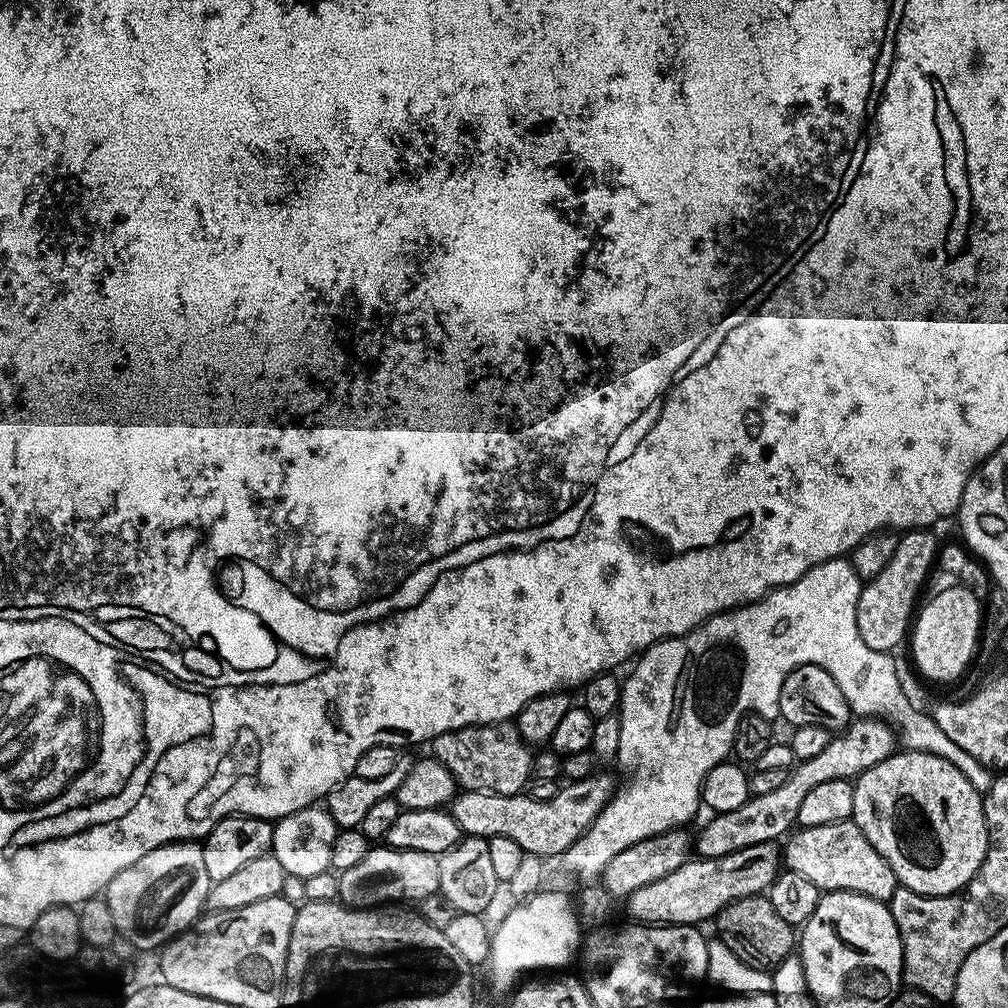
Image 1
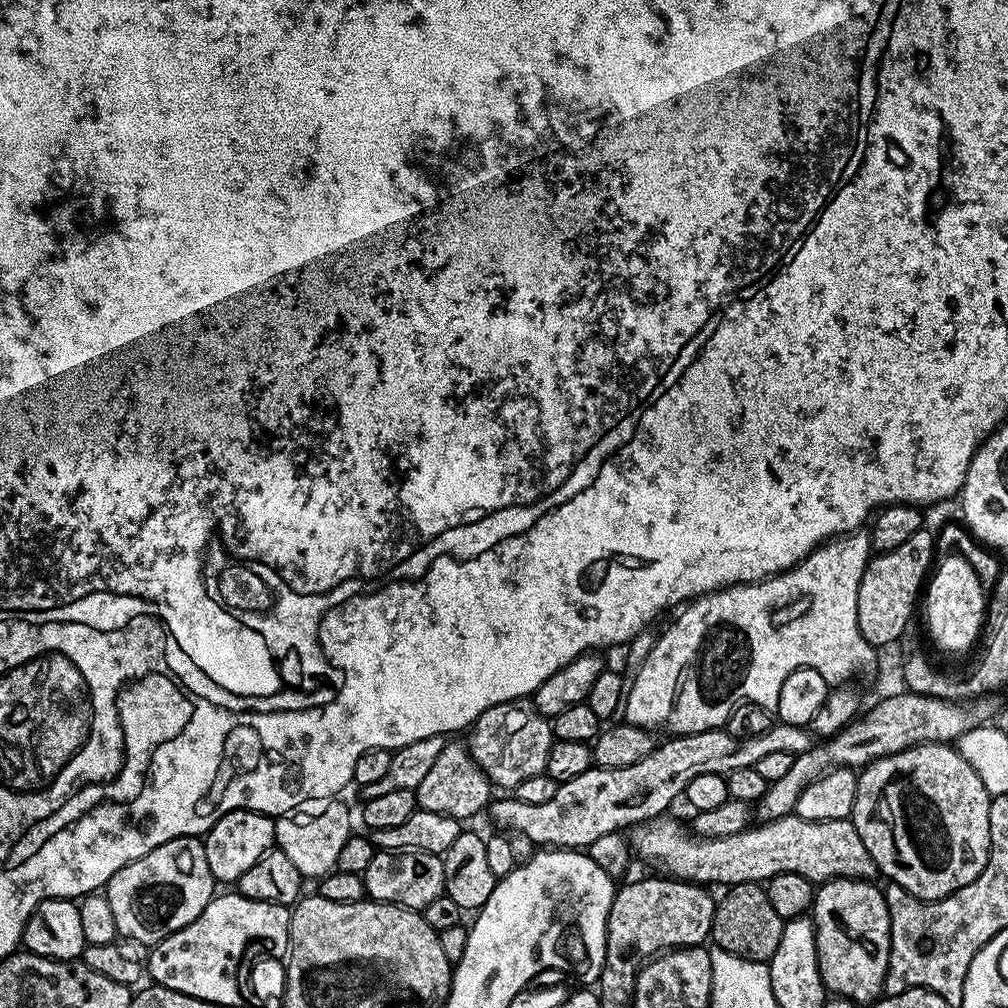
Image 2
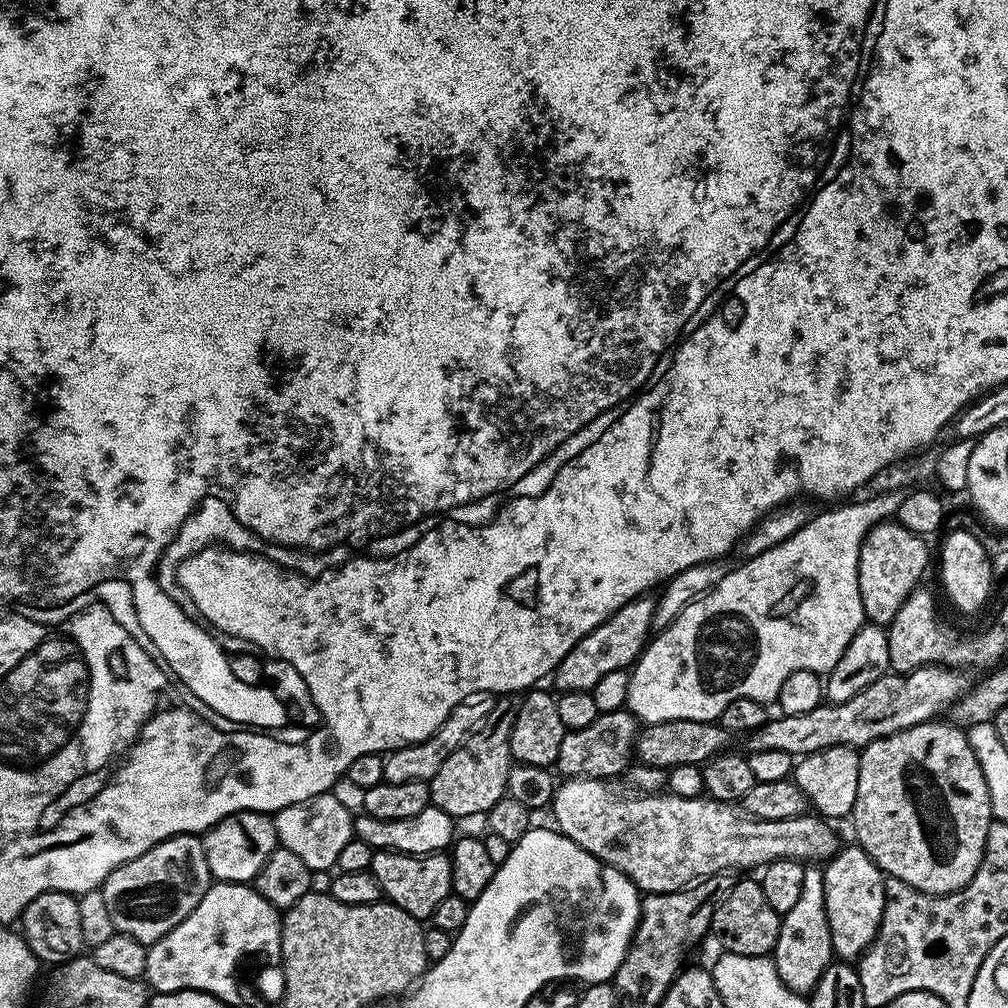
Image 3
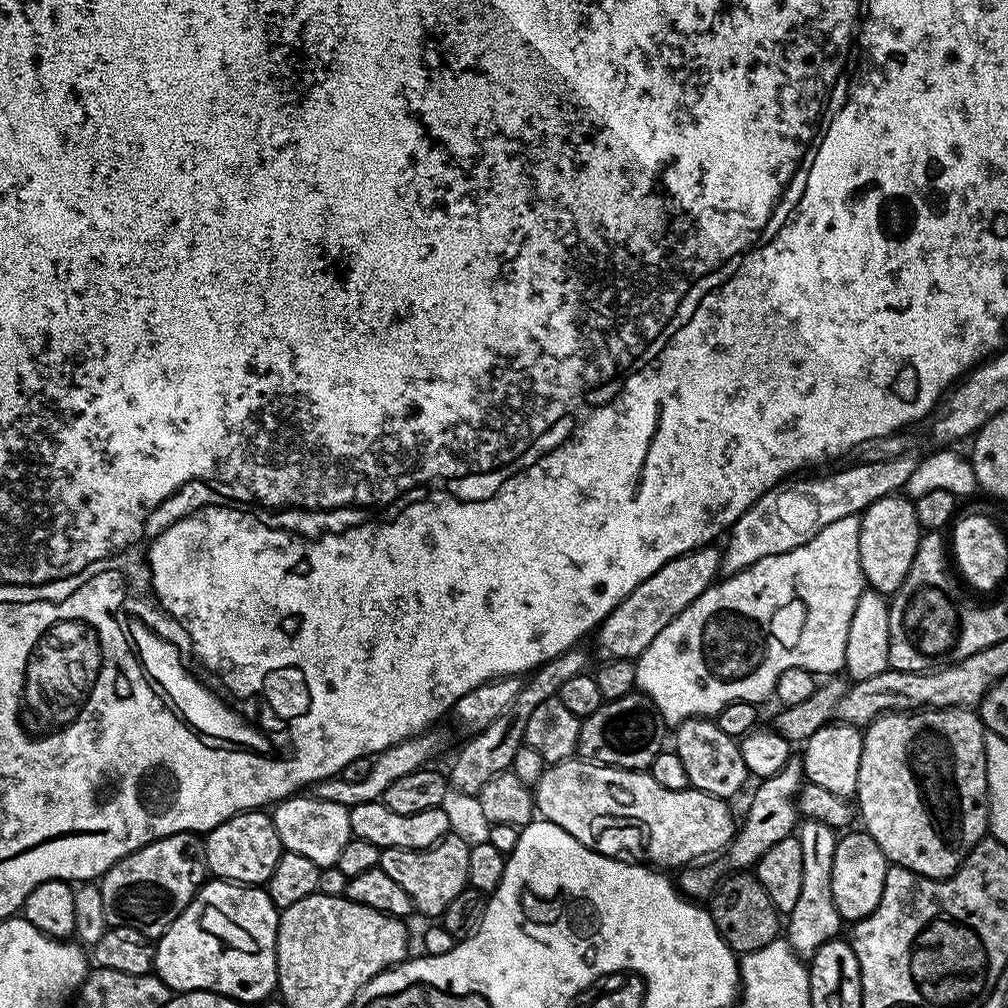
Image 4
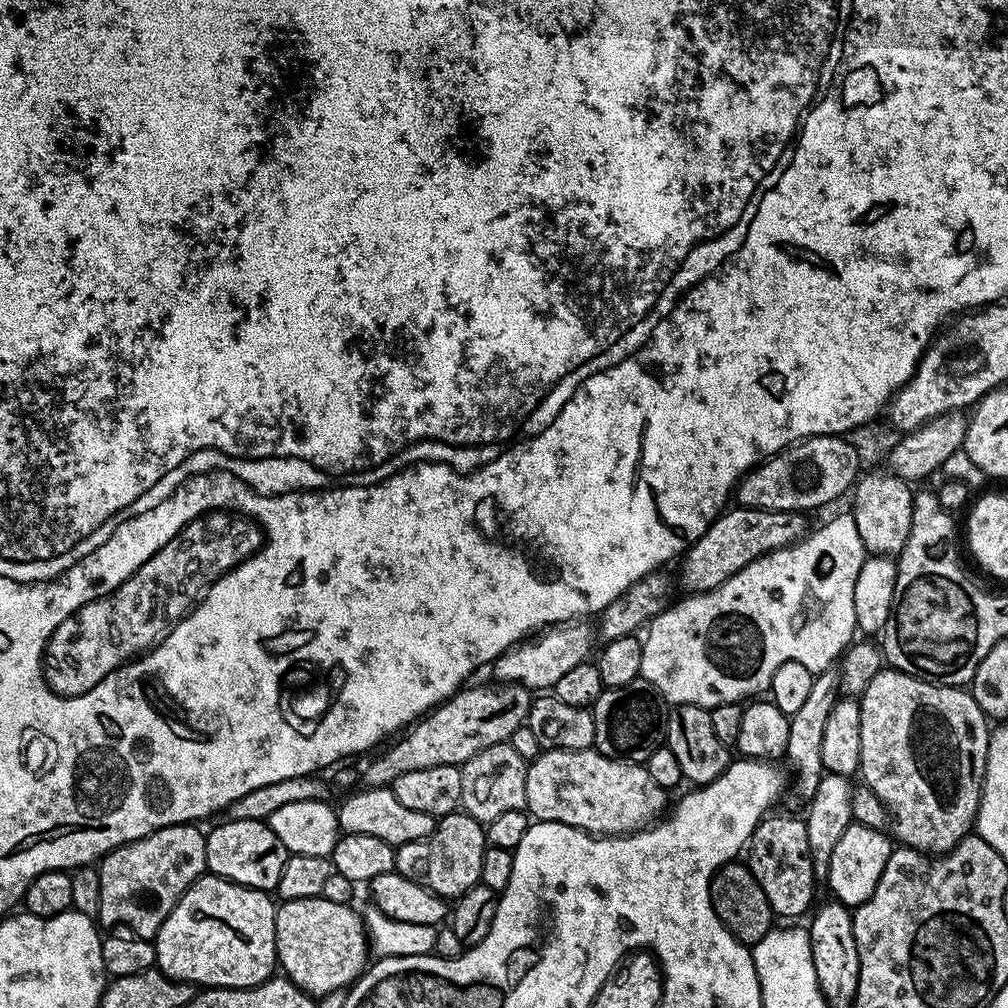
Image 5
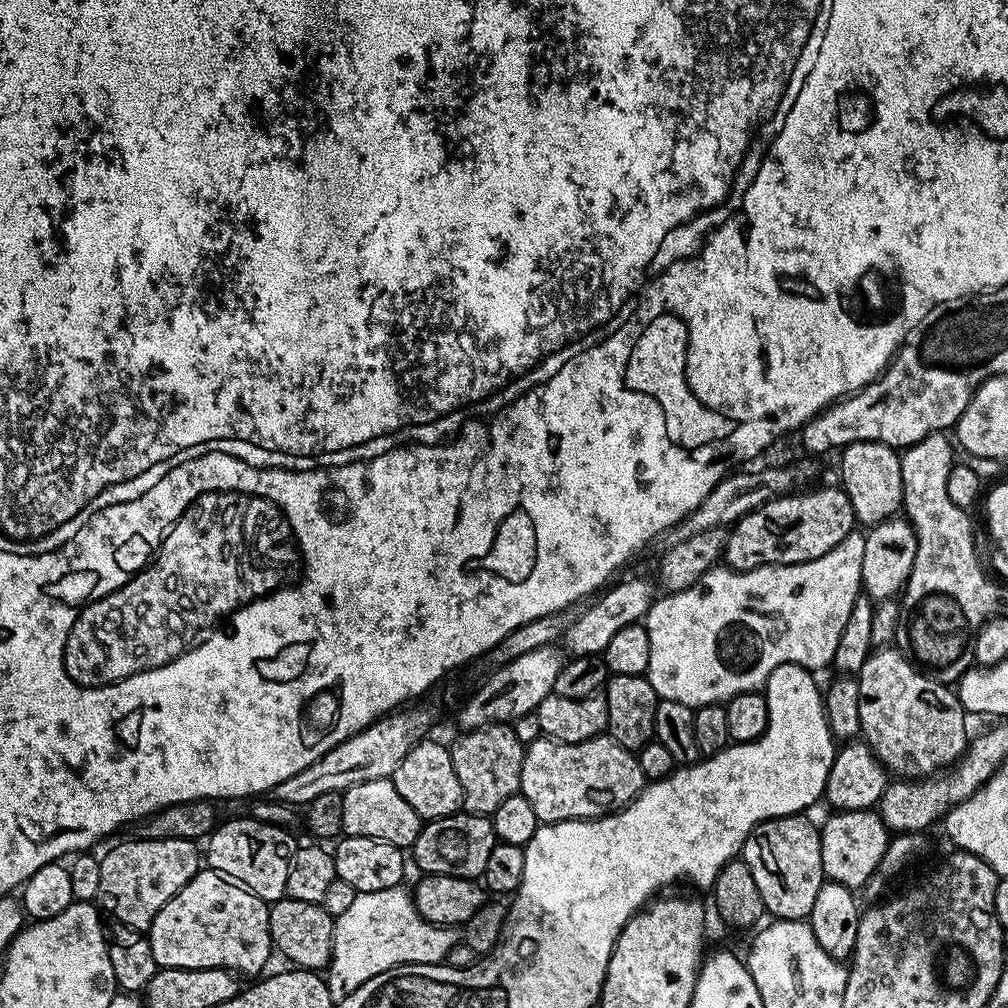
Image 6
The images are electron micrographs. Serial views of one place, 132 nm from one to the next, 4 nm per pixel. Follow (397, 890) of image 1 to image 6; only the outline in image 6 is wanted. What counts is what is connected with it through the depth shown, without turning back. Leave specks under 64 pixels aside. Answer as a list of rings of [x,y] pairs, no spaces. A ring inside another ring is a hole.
[[[461,810],[452,816],[427,821],[412,843],[410,860],[421,868],[421,873],[429,876],[461,876],[467,880],[476,880],[483,877],[490,850],[494,850],[497,842],[491,819],[487,815]]]

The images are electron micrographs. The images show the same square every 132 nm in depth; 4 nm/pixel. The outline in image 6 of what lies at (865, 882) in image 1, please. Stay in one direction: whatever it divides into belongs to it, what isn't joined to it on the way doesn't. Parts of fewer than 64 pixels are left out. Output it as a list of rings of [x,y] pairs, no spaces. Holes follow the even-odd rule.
[[[607,734],[577,744],[559,744],[557,740],[541,738],[524,749],[518,792],[534,806],[534,814],[545,824],[557,824],[560,820],[595,820],[597,816],[619,812],[645,788],[642,766],[638,766],[636,757],[633,749],[623,748]]]

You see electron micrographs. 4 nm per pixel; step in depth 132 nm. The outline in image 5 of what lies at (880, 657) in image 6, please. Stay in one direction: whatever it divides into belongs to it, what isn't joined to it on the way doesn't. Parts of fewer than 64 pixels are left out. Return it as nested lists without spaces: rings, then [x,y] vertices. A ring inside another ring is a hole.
[[[891,666],[881,668],[870,686],[858,698],[860,713],[862,714],[862,750],[860,751],[859,779],[878,794],[878,798],[888,808],[891,831],[896,831],[895,839],[905,848],[913,848],[919,852],[929,854],[943,854],[949,852],[958,842],[962,842],[964,836],[973,831],[976,823],[976,811],[980,809],[980,795],[984,789],[984,775],[986,774],[986,758],[988,757],[988,737],[990,735],[990,721],[984,715],[983,710],[974,702],[971,691],[963,687],[951,688],[945,684],[931,684],[925,680],[914,678],[905,672],[897,672]]]

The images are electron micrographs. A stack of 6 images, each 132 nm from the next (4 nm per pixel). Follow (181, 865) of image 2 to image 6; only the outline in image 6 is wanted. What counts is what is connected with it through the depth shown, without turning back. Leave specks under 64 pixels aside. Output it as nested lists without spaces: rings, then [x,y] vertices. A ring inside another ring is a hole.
[[[131,838],[125,844],[116,844],[100,856],[102,879],[98,904],[120,924],[128,928],[151,928],[158,910],[170,902],[202,868],[202,852],[197,841],[186,838],[141,840]]]

